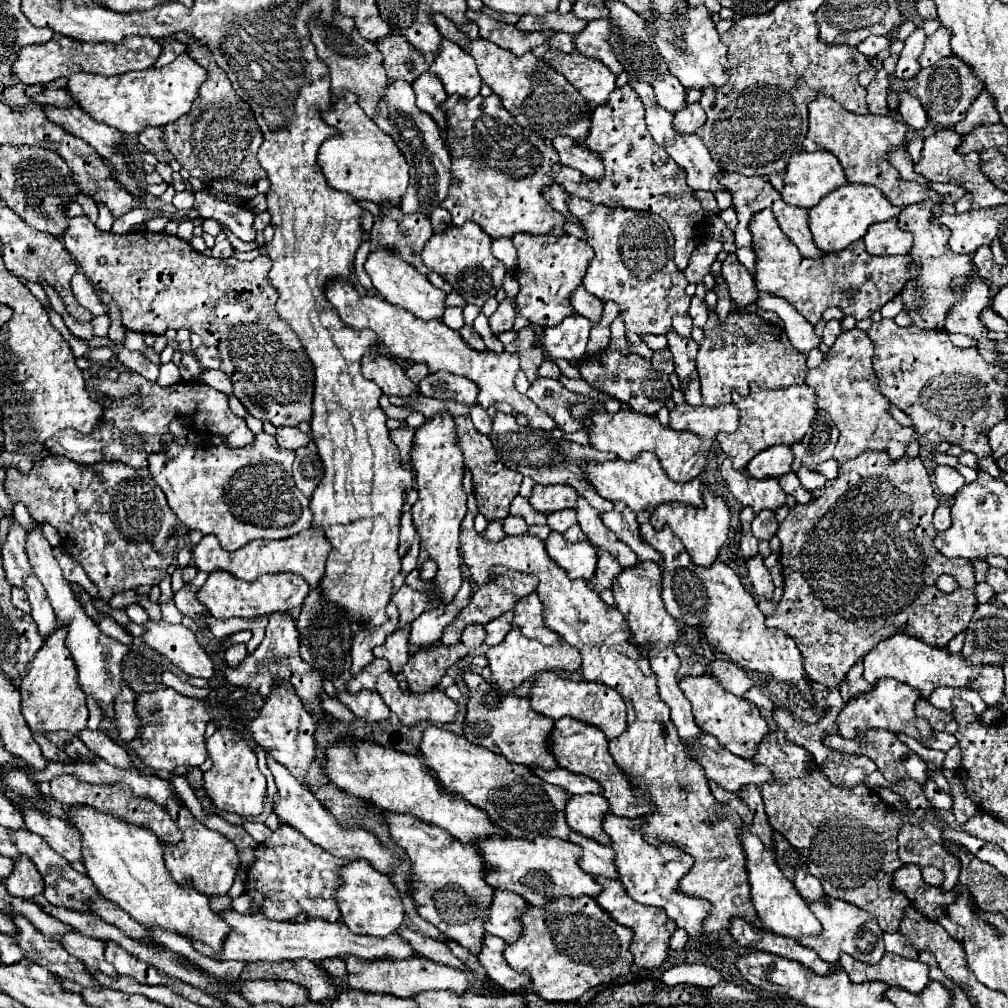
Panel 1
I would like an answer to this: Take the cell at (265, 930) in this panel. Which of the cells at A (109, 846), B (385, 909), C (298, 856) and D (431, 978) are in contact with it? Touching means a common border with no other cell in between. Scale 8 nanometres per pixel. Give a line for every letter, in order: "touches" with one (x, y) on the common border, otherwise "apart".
A: touches (225, 937)
B: touches (364, 934)
C: touches (269, 917)
D: touches (379, 958)

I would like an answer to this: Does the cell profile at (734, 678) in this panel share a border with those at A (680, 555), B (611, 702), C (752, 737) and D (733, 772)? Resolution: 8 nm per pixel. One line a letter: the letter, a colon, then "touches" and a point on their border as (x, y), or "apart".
A: touches (738, 664)
B: apart
C: touches (723, 685)
D: apart

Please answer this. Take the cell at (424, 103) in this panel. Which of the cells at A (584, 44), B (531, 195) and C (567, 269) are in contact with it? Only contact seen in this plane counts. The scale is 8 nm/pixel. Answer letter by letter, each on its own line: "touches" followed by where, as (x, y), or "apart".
A: apart
B: touches (445, 117)
C: apart

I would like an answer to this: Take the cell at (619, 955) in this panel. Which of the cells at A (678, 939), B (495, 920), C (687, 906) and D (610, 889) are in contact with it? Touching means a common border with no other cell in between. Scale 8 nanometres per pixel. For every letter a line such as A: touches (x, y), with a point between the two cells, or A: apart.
A: apart
B: touches (523, 926)
C: apart
D: touches (621, 924)

